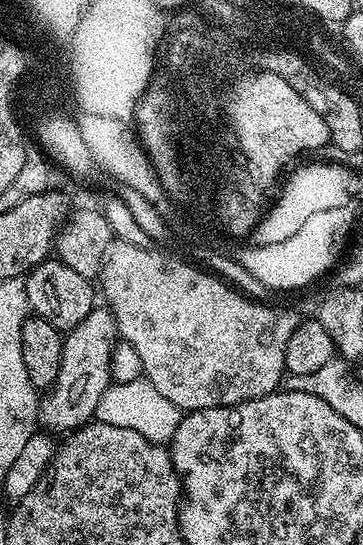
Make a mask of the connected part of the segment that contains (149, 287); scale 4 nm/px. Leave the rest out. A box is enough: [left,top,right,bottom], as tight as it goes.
[97,237,301,412]

